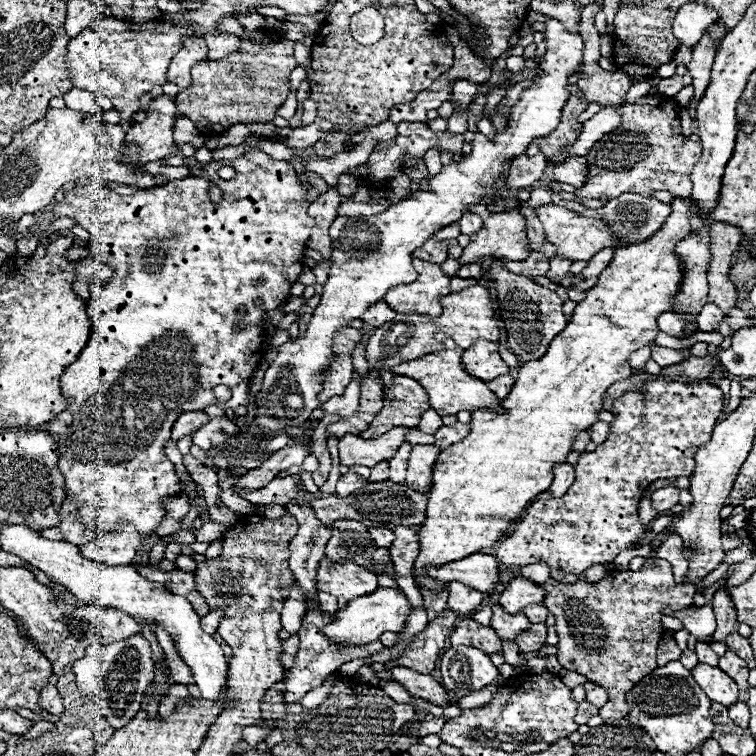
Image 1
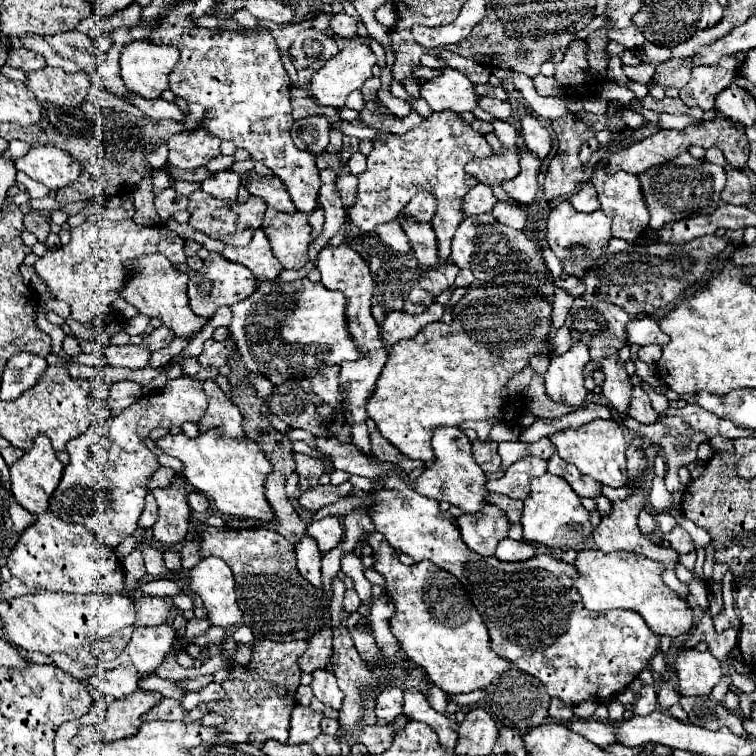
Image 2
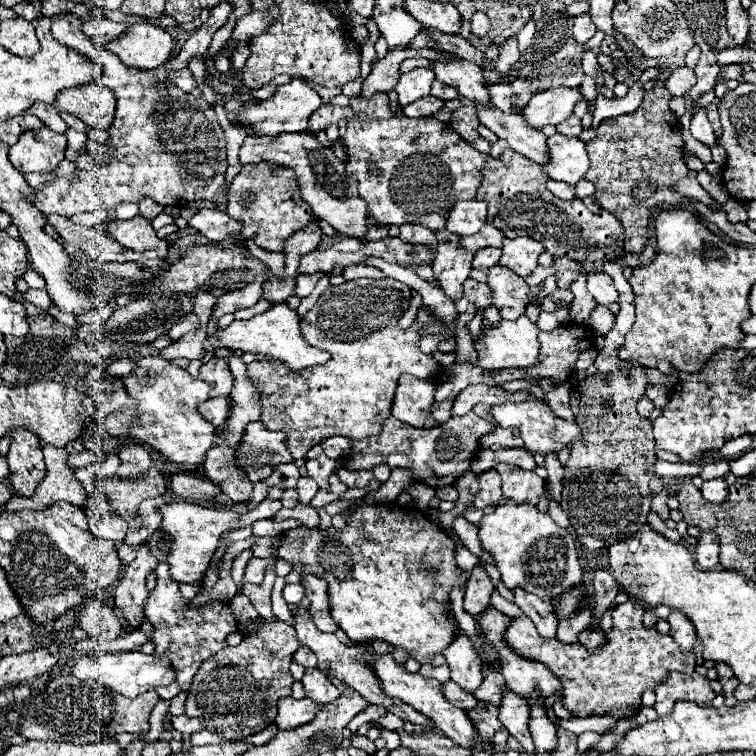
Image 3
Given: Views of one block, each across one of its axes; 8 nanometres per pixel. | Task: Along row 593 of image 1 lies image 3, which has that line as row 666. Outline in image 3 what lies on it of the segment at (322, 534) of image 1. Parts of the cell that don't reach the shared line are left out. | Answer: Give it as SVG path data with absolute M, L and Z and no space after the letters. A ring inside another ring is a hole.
M300 646L300 648L294 652L294 662L298 662L298 664L304 666L304 668L314 668L314 666L318 666L314 652L310 652L310 648L306 648L306 646Z

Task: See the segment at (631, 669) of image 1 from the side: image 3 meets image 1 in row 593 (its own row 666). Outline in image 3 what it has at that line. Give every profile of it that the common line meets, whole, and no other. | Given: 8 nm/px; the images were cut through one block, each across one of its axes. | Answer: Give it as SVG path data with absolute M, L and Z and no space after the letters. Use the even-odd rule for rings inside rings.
M628 598L624 604L612 610L612 632L602 648L588 652L582 644L562 644L556 638L544 640L534 624L526 618L514 618L506 630L506 644L528 660L542 662L552 670L564 686L564 706L576 716L592 714L612 714L616 718L630 718L640 708L640 698L644 690L656 690L662 680L672 670L682 674L692 674L696 670L694 652L684 654L670 634L658 634L656 630L646 630L642 626L644 608Z

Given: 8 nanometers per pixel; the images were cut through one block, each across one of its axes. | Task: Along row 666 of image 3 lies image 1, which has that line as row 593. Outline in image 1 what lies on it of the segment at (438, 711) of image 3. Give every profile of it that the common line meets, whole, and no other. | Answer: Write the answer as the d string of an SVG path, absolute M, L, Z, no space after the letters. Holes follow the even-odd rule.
M378 588L372 594L350 600L346 610L338 610L338 618L324 628L324 634L334 640L340 640L346 646L360 646L378 640L384 632L402 632L410 612L412 604L400 588Z

